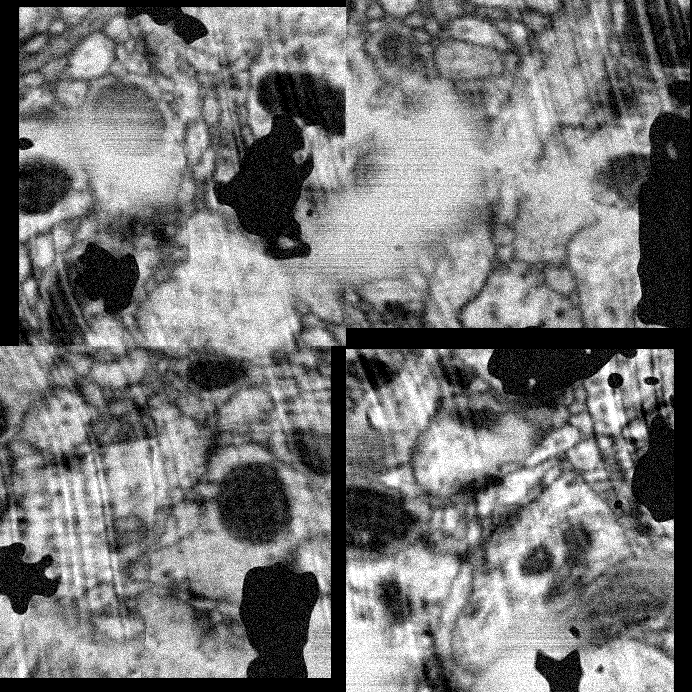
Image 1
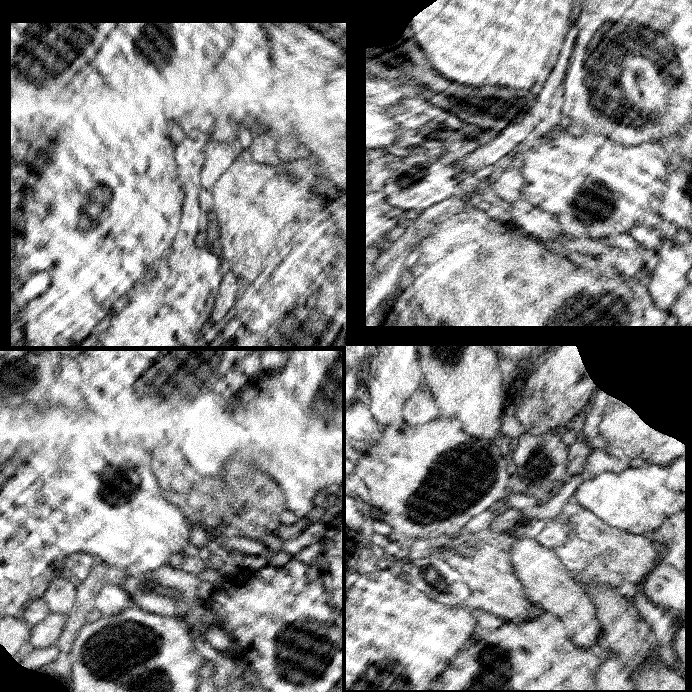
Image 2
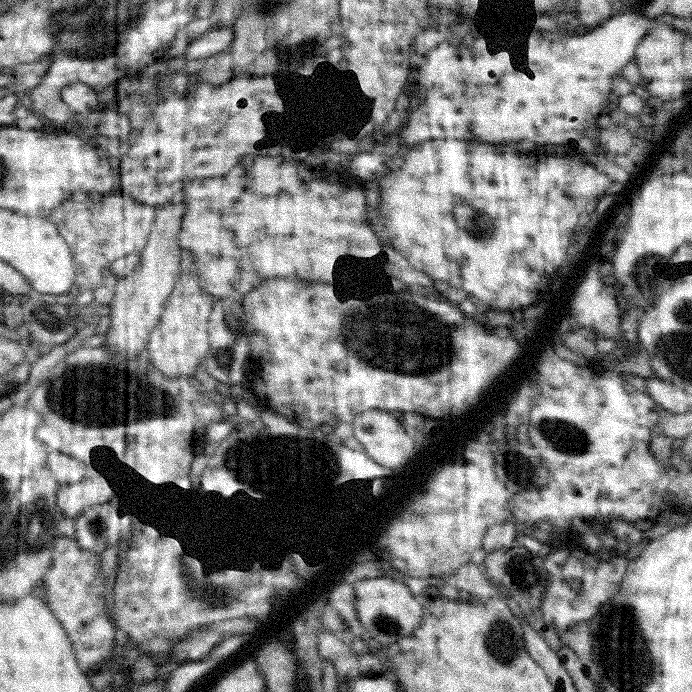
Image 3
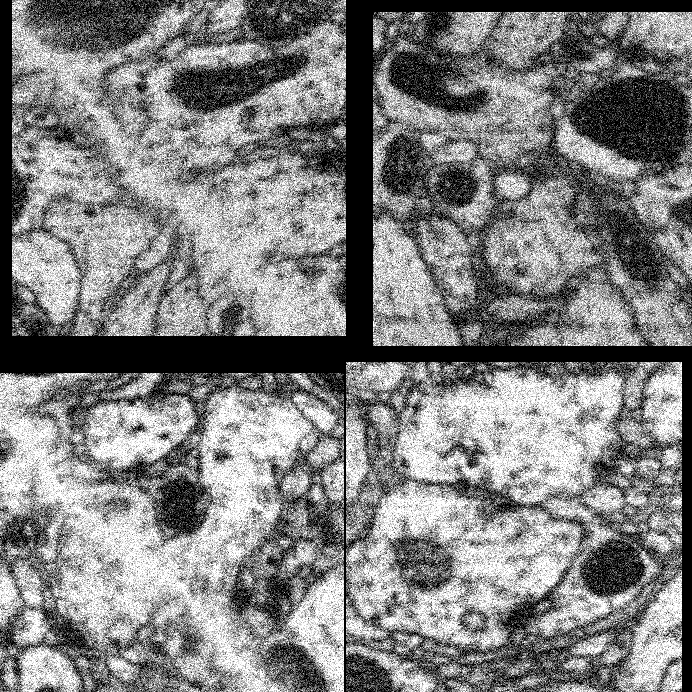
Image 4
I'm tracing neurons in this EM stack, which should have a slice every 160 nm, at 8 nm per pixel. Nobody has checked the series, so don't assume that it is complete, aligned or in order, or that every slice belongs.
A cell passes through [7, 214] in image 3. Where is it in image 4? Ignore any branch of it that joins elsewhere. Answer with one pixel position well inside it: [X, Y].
[40, 260]

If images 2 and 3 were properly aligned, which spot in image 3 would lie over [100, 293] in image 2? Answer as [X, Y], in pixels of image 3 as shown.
[530, 160]

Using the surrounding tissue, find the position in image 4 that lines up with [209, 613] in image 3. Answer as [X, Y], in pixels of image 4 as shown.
[572, 270]

